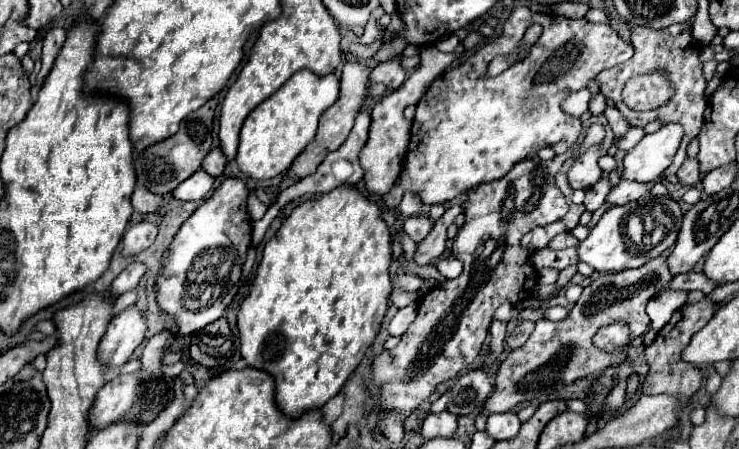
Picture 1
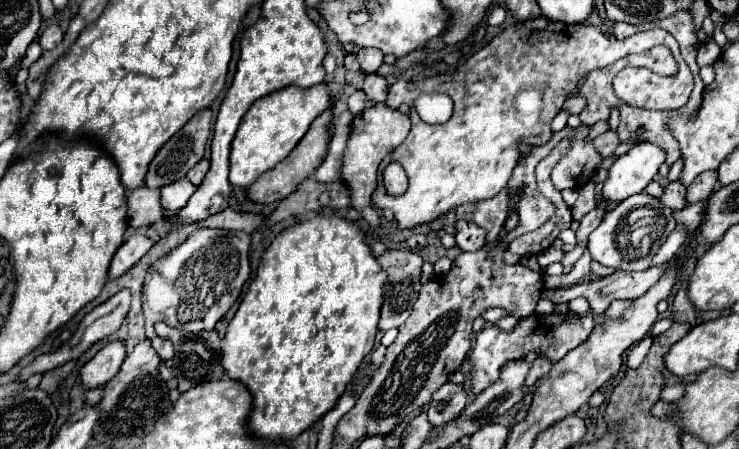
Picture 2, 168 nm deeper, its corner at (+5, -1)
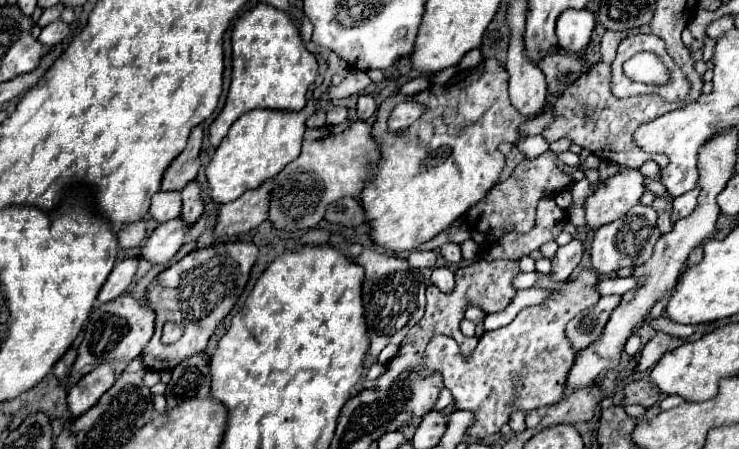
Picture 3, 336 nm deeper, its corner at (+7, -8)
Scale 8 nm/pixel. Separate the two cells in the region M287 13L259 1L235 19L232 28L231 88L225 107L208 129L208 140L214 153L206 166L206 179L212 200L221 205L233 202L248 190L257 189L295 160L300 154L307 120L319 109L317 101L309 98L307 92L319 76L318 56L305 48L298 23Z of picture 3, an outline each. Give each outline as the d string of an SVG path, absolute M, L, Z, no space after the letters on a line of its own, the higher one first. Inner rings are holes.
M258 2L252 9L244 12L235 19L232 34L232 79L227 94L225 107L209 126L208 140L213 149L217 149L233 123L245 113L256 109L280 111L298 111L308 102L308 88L319 76L318 56L309 52L301 40L298 23L287 11L274 8L266 2Z
M309 98L302 110L280 111L256 109L237 119L206 166L210 196L221 205L233 202L248 190L257 189L263 182L279 174L282 168L298 157L307 120L319 109L315 99Z

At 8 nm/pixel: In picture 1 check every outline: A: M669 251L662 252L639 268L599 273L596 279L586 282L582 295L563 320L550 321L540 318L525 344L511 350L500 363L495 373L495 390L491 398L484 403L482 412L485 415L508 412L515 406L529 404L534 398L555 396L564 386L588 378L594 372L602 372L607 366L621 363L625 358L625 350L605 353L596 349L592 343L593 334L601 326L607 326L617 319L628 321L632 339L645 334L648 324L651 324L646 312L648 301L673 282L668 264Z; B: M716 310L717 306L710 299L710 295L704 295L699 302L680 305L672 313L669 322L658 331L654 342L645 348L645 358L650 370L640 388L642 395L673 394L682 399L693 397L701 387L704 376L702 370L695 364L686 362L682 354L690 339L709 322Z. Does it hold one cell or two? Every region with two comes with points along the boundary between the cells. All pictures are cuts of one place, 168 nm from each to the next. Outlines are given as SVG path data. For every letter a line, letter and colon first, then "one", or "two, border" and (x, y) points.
A: one
B: one

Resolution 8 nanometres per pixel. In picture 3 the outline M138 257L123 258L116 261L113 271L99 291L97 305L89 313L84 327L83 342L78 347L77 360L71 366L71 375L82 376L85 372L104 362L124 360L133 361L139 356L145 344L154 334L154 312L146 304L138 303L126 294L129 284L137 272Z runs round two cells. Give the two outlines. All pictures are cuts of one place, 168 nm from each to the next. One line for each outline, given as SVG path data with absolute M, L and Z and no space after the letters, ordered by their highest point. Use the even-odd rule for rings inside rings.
M138 257L123 258L123 260L116 261L113 271L99 291L97 297L97 305L113 301L117 297L121 297L125 293L131 282L133 281L135 273L137 272L139 259Z
M123 293L121 297L117 297L113 301L96 305L89 313L88 320L86 320L84 327L85 338L83 338L83 342L78 347L79 354L77 354L77 360L71 366L70 374L77 377L82 376L88 370L94 369L98 364L104 364L104 362L110 363L117 360L133 361L133 358L142 353L143 347L152 338L154 322L154 312L146 304L138 303L131 295L126 293Z

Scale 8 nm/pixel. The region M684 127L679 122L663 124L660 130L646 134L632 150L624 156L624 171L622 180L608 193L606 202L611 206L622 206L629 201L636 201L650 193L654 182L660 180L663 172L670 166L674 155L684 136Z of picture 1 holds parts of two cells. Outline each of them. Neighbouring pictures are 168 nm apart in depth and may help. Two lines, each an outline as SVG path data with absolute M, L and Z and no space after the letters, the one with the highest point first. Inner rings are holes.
M679 122L663 124L660 130L646 134L624 156L623 179L653 184L670 166L684 136Z
M622 178L616 187L608 193L606 202L611 206L622 206L629 201L636 201L651 191L651 183L625 180Z

